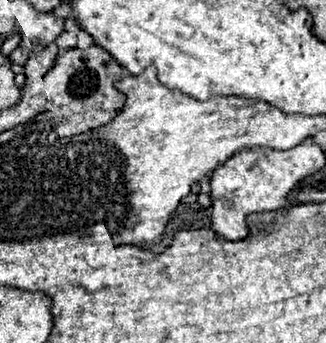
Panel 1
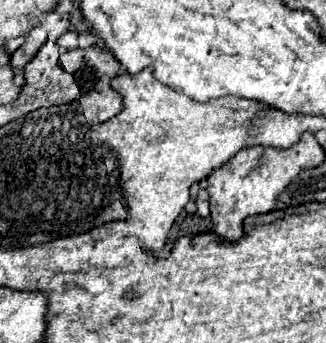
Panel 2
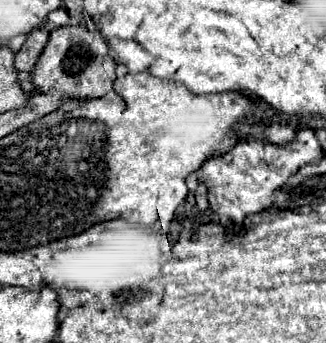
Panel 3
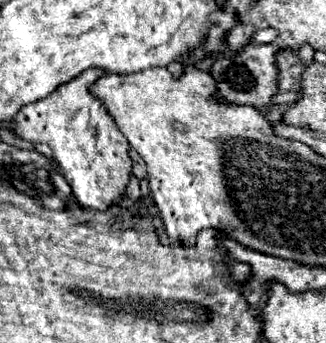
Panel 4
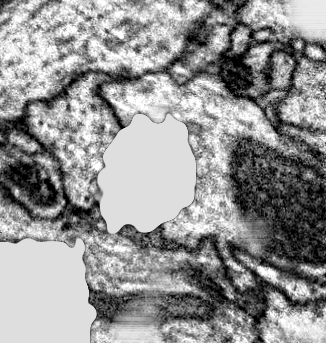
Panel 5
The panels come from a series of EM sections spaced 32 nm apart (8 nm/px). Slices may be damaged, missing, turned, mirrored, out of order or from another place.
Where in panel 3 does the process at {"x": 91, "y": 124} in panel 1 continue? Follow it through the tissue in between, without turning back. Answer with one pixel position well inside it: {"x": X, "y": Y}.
{"x": 72, "y": 67}

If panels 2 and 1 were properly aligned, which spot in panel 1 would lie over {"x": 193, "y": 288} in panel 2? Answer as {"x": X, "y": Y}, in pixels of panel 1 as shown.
{"x": 197, "y": 288}

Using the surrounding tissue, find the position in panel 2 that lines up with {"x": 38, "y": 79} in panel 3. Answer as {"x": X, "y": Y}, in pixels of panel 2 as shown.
{"x": 35, "y": 76}

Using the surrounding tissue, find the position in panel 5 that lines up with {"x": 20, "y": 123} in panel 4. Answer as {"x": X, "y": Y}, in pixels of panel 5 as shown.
{"x": 25, "y": 120}

